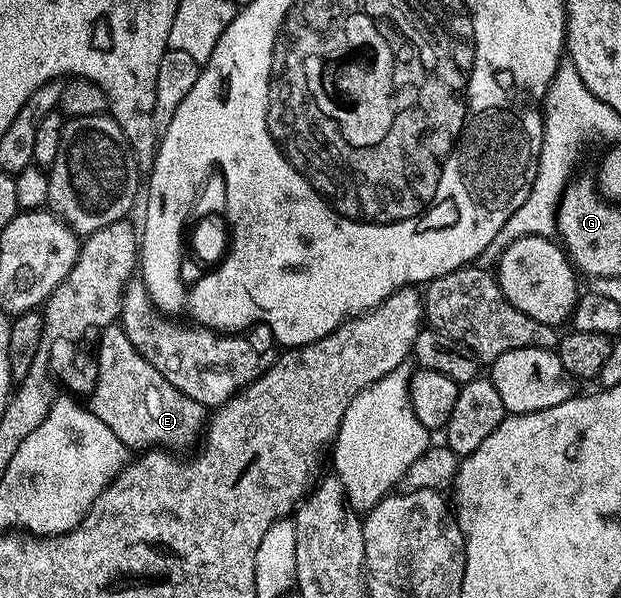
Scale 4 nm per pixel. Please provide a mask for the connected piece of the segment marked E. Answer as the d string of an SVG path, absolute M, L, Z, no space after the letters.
M119 325L104 328L100 332L101 344L97 347L97 384L93 387L93 403L91 410L123 445L130 449L181 449L193 438L202 434L207 423L207 409L199 401L191 401L183 393L179 393L173 385L167 382L161 373L127 341L125 331Z

